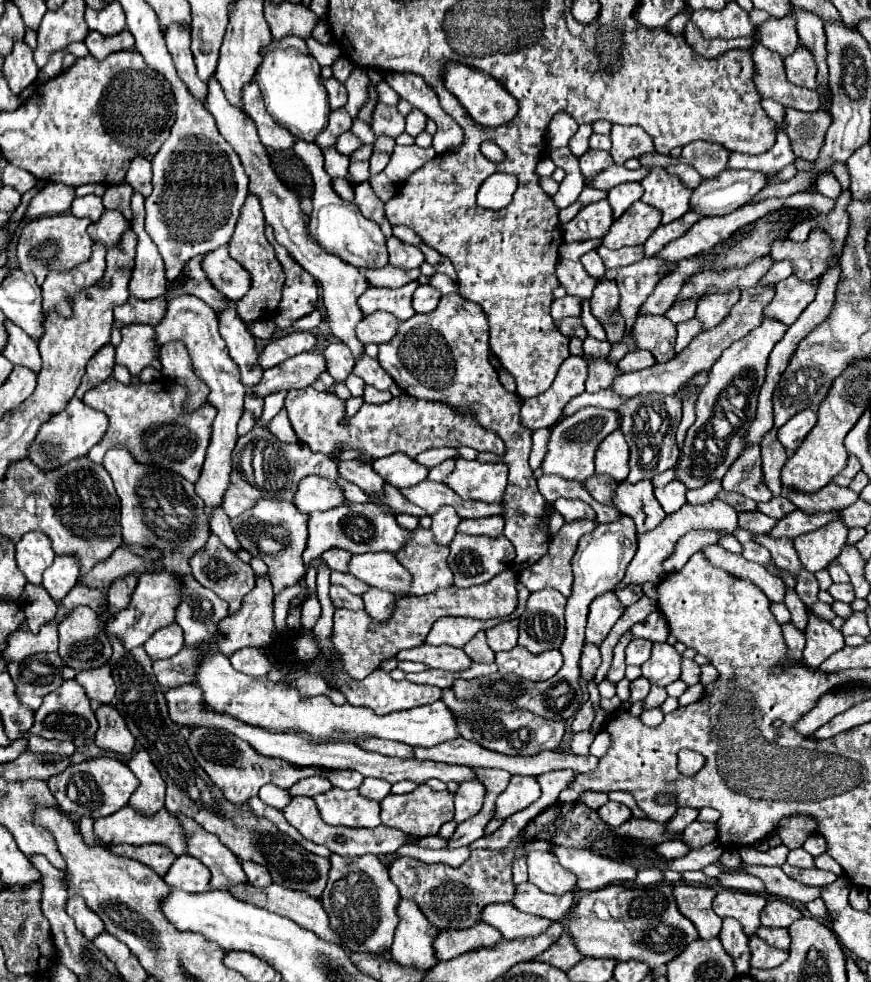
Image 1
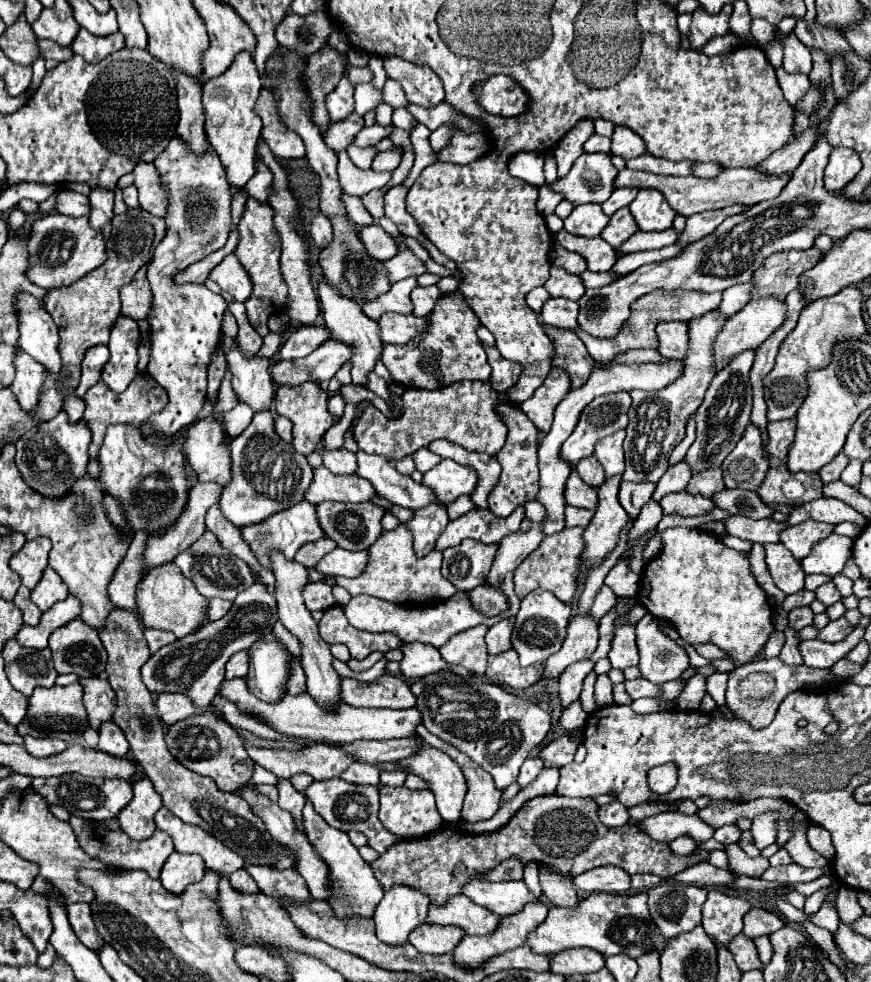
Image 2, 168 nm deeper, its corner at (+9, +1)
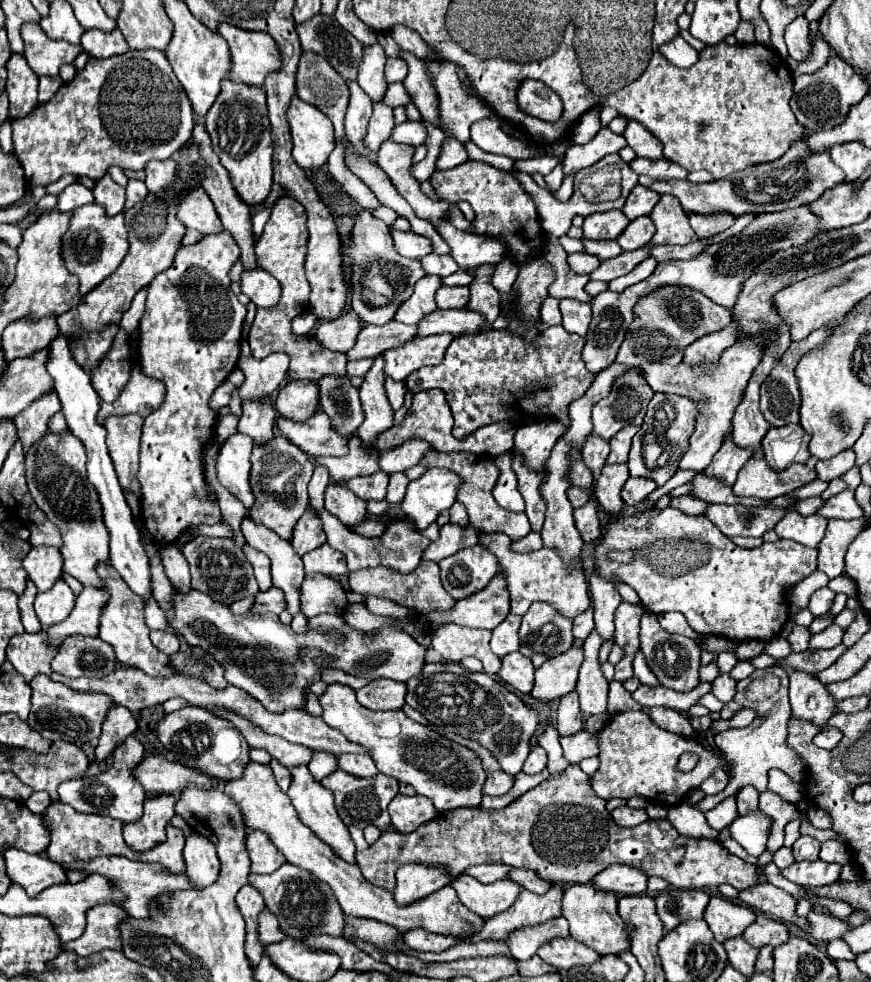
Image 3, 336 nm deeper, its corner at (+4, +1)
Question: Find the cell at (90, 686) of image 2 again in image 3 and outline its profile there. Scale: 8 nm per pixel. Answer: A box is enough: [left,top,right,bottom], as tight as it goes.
[96,706,138,762]

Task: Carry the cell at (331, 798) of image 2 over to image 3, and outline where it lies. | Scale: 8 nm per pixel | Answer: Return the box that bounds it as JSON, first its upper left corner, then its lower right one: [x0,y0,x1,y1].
[322,770,398,832]

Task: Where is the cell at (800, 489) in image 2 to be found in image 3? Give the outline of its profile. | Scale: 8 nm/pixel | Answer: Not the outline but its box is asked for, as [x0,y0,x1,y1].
[734,458,816,500]

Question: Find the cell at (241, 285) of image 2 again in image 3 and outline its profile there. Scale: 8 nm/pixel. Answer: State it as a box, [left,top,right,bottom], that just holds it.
[242,270,280,308]

